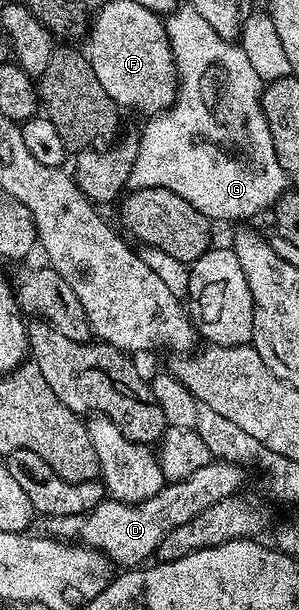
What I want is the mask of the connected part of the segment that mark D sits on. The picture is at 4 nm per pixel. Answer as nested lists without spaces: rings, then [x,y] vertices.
[[[214,459],[207,466],[195,470],[195,474],[182,480],[166,483],[161,492],[137,504],[125,504],[123,501],[106,498],[97,509],[89,513],[87,519],[82,523],[80,539],[90,548],[101,549],[118,569],[132,570],[144,565],[148,561],[145,559],[156,553],[159,542],[163,542],[163,538],[167,534],[171,534],[171,530],[175,530],[175,526],[183,526],[183,522],[191,522],[191,518],[195,518],[195,514],[203,514],[203,510],[207,510],[207,506],[215,506],[215,502],[223,502],[223,498],[238,495],[242,491],[241,483],[245,480],[245,476],[241,472],[244,471],[240,464]]]

